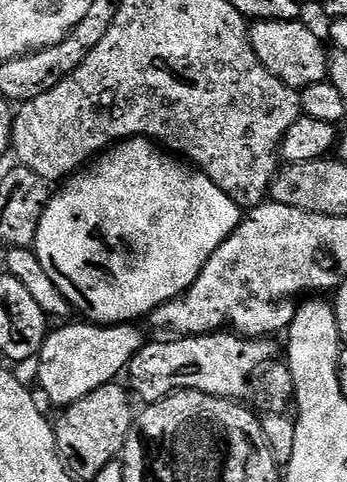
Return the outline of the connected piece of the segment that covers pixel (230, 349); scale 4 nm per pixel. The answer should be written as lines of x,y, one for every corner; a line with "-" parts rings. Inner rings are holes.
227,329
212,331
210,335
171,337
168,340
168,343
144,342
126,369
126,378
131,378
130,390
139,394
144,404
155,403
174,391
200,391
222,399
242,400
242,395
250,387
252,390
257,372
281,351
274,338
248,339

